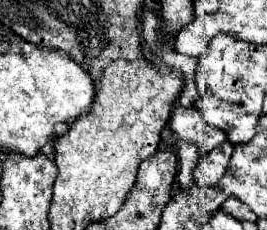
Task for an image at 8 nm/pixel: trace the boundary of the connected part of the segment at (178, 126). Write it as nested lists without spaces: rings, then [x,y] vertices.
[[[195,106],[175,108],[169,118],[169,128],[175,132],[179,140],[195,144],[199,156],[205,156],[217,144],[223,144],[227,140],[225,132],[221,132],[215,126],[205,124],[205,118],[201,116],[201,112],[197,112]]]

